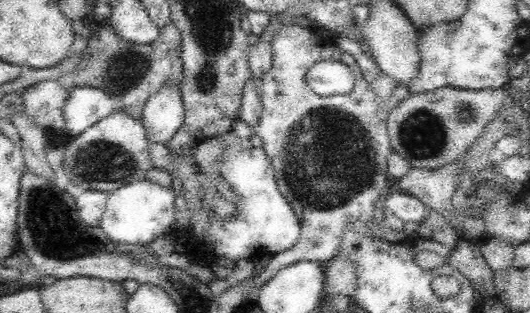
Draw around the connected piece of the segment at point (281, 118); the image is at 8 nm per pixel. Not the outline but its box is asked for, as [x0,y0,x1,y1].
[254,22,411,286]

